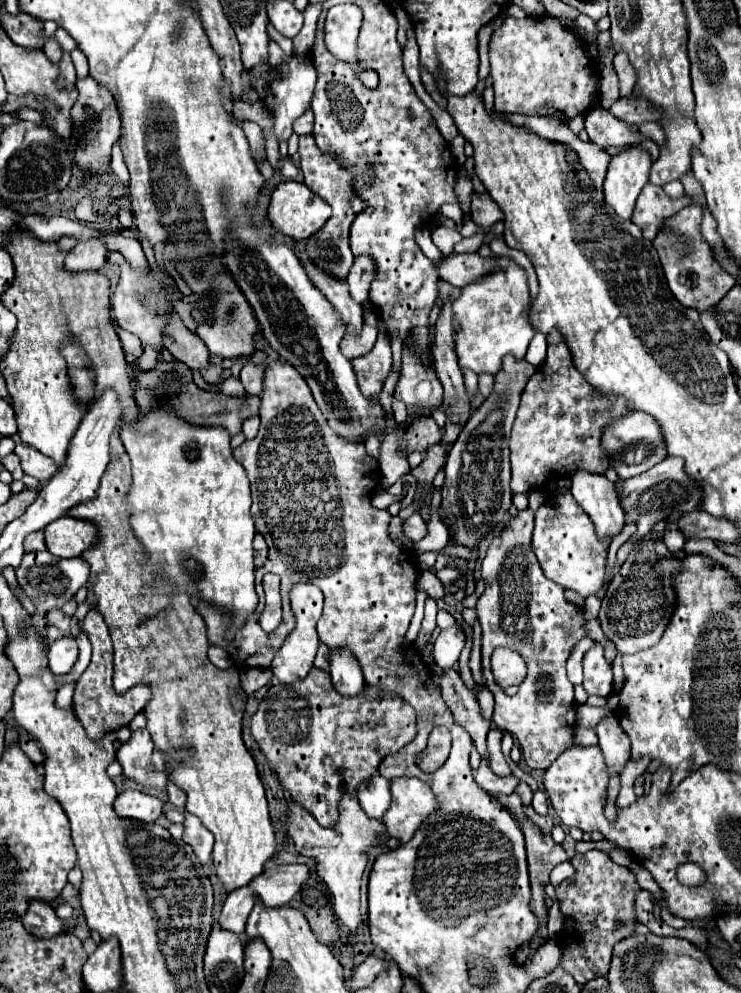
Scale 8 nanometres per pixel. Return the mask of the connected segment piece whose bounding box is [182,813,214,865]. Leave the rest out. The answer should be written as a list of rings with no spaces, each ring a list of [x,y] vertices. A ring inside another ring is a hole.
[[[186,813],[186,819],[184,819],[184,825],[186,825],[186,833],[184,833],[184,841],[188,845],[192,845],[198,861],[202,865],[206,865],[212,857],[212,845],[214,845],[214,835],[200,823],[200,819],[196,819],[194,815]]]

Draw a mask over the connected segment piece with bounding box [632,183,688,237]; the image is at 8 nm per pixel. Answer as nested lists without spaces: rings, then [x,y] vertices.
[[[648,183],[644,185],[636,201],[632,223],[642,229],[644,237],[652,237],[656,233],[656,227],[660,227],[660,219],[664,219],[664,215],[672,215],[672,211],[678,211],[678,207],[682,207],[684,203],[688,203],[688,197],[670,199],[662,191],[662,187]]]

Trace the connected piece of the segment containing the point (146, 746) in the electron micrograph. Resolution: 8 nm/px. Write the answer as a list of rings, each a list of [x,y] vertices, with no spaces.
[[[136,729],[132,731],[132,737],[118,749],[118,763],[122,765],[124,775],[134,783],[166,789],[168,775],[154,767],[152,753],[154,743],[148,735],[148,729]]]

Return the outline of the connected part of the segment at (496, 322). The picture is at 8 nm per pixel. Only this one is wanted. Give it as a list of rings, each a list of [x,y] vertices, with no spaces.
[[[508,259],[508,267],[500,275],[488,275],[472,287],[462,287],[460,299],[454,303],[456,311],[456,351],[460,369],[472,369],[476,375],[496,375],[502,369],[502,359],[514,355],[524,359],[528,343],[534,335],[530,325],[530,295],[526,273]]]

